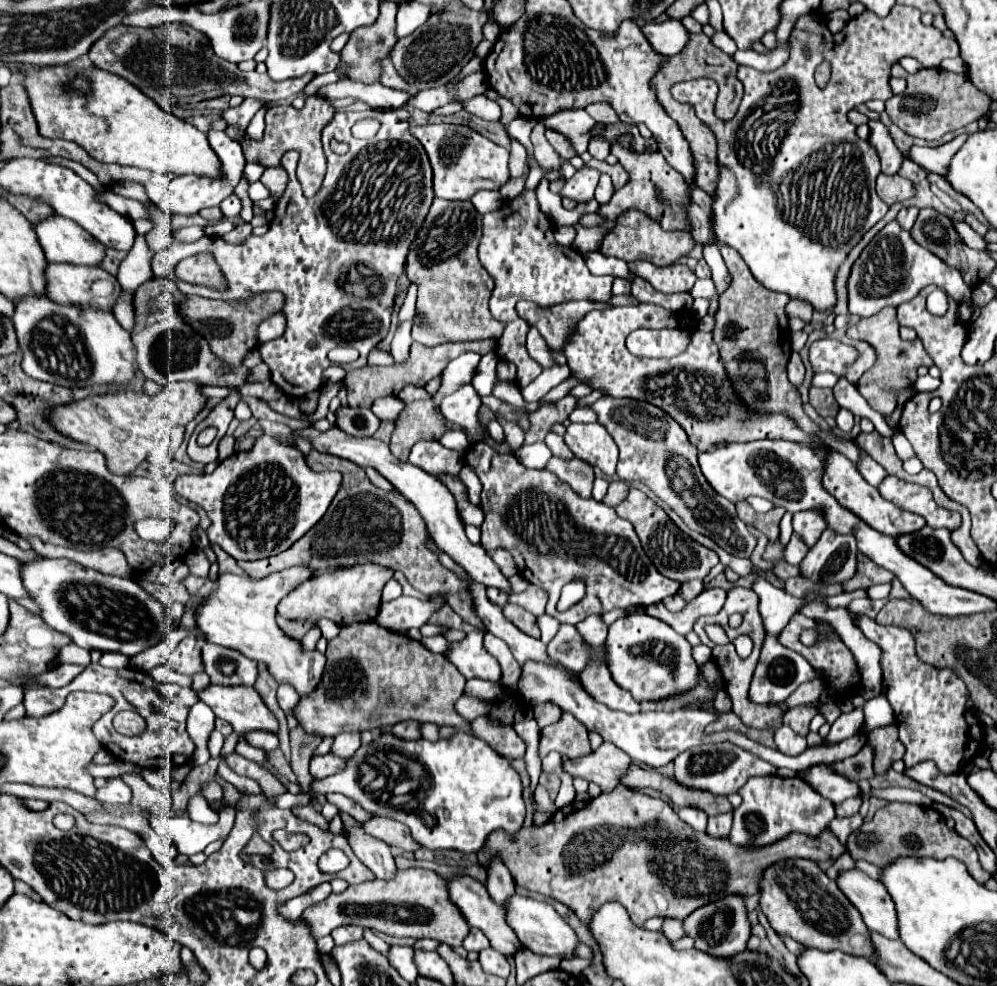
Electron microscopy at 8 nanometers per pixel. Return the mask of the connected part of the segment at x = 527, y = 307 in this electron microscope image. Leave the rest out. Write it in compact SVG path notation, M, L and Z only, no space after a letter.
M532 301L522 304L522 308L517 308L521 319L529 321L529 325L537 327L547 345L555 351L565 345L565 339L571 335L575 323L579 323L581 315L589 313L591 309L605 309L609 305L605 303L591 303L591 301L569 301L569 303L559 303L549 309L541 309Z

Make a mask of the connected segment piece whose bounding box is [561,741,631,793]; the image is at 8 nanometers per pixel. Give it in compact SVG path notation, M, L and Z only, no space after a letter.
M605 741L597 751L569 759L565 757L561 767L571 777L581 777L585 781L593 781L601 787L601 793L613 791L613 787L619 785L619 779L625 775L631 759L625 751L619 747L613 747L613 743Z

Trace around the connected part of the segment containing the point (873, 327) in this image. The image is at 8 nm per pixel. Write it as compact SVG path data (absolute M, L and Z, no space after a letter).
M885 307L883 311L879 311L873 317L861 319L857 325L851 325L847 329L847 337L849 339L857 339L857 341L865 341L869 343L875 353L877 353L877 361L875 367L871 367L861 379L859 379L859 393L867 399L867 403L879 411L879 413L891 413L897 407L895 395L891 395L889 389L901 389L901 387L909 387L915 383L917 379L917 369L921 365L929 367L929 355L923 349L921 339L915 341L904 341L899 333L900 325L896 316L896 308Z

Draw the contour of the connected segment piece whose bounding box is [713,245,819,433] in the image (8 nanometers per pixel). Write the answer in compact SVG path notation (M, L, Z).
M719 245L719 251L729 269L731 283L719 297L713 339L721 347L721 359L729 377L733 379L733 385L737 387L737 393L745 399L745 403L749 403L749 407L753 407L753 411L789 411L789 415L797 415L797 423L801 423L805 431L817 433L819 427L803 413L797 387L787 379L791 343L785 305L789 295L769 291L757 283L733 247Z

